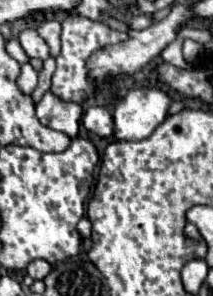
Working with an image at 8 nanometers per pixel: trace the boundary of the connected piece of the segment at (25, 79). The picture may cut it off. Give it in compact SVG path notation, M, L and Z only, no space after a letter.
M26 63L26 65L22 67L20 77L18 77L18 87L20 87L22 93L30 95L30 93L36 89L36 85L38 85L38 73L36 73L36 69L34 69L30 63Z

